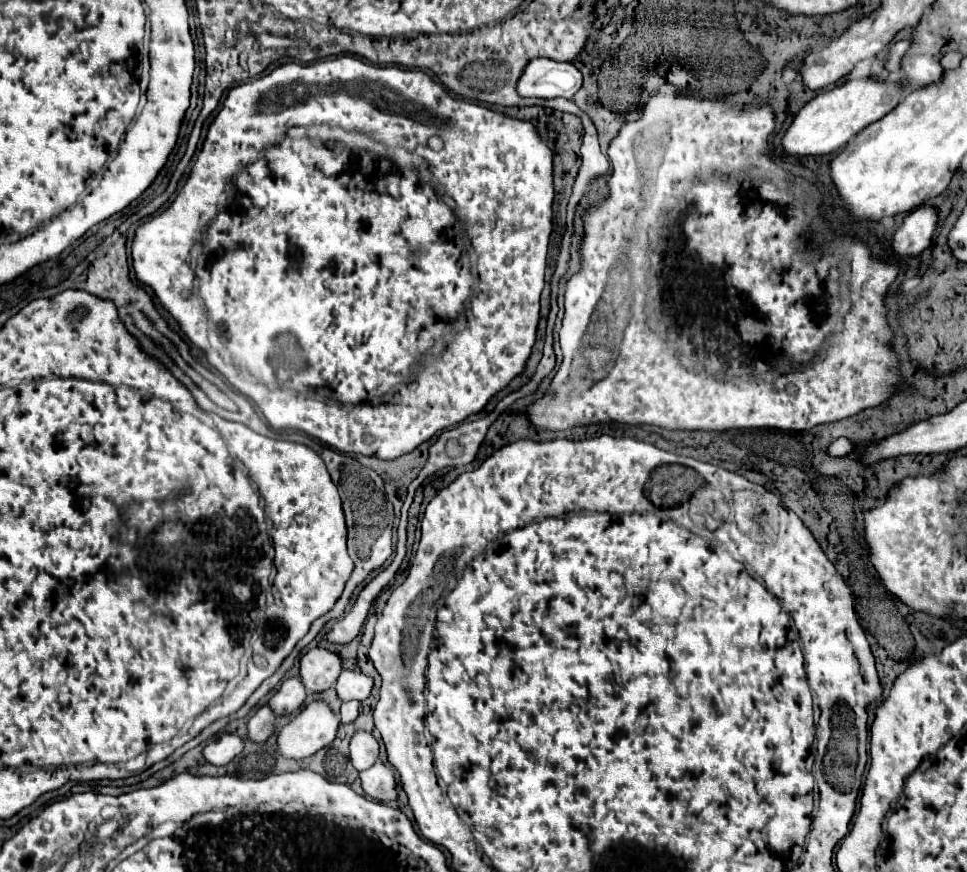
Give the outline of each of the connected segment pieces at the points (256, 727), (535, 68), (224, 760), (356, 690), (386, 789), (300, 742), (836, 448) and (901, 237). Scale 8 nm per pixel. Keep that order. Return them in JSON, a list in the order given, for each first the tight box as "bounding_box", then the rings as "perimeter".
[{"bounding_box":[247,705,277,743],"perimeter":[[[263,705],[247,723],[249,729],[249,739],[255,743],[263,743],[267,741],[275,729],[277,729],[277,715],[273,713],[273,709],[269,705]]]},{"bounding_box":[519,59,583,99],"perimeter":[[[533,59],[523,77],[519,79],[519,95],[523,97],[565,97],[573,99],[573,95],[581,89],[583,77],[581,71],[573,63],[561,63],[553,59]]]},{"bounding_box":[203,733,245,765],"perimeter":[[[223,733],[203,749],[203,755],[213,765],[227,765],[243,751],[243,747],[245,741],[237,733]]]},{"bounding_box":[337,669,373,701],"perimeter":[[[343,669],[339,679],[337,679],[337,695],[343,699],[343,701],[351,701],[351,699],[357,699],[357,701],[365,701],[369,695],[371,695],[371,689],[373,689],[373,677],[371,675],[365,675],[363,671],[357,671],[357,669]]]},{"bounding_box":[361,763,397,801],"perimeter":[[[375,763],[375,767],[361,771],[361,783],[363,791],[377,801],[391,801],[397,797],[393,771],[383,763]]]},{"bounding_box":[277,701,339,759],"perimeter":[[[313,701],[305,709],[301,709],[297,713],[297,717],[279,731],[277,745],[279,745],[279,751],[285,757],[289,757],[289,759],[305,759],[305,757],[317,753],[319,749],[331,745],[331,741],[337,735],[337,729],[339,729],[339,717],[331,711],[329,703],[325,703],[325,701]]]},{"bounding_box":[829,437,855,457],"perimeter":[[[841,437],[841,439],[837,439],[831,447],[829,447],[829,455],[837,455],[837,457],[843,457],[843,455],[849,455],[851,451],[855,449],[855,445],[849,441],[849,439],[845,439],[845,437]]]},{"bounding_box":[893,205,937,255],"perimeter":[[[921,205],[911,211],[893,237],[893,251],[899,255],[919,255],[931,245],[937,227],[937,209]]]}]

